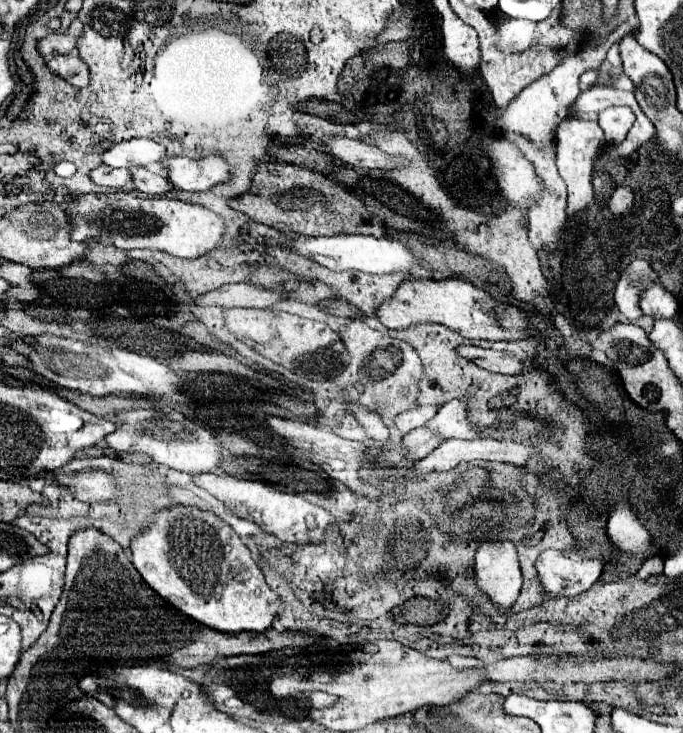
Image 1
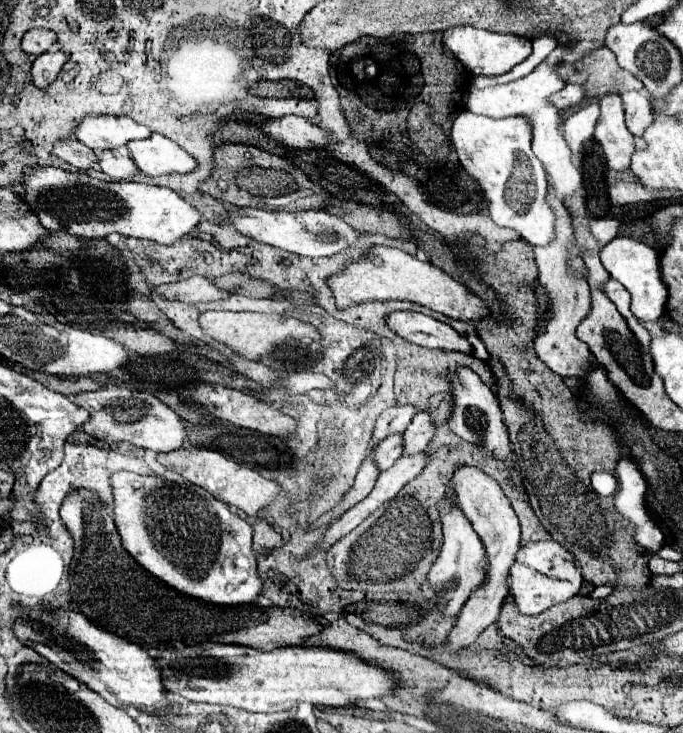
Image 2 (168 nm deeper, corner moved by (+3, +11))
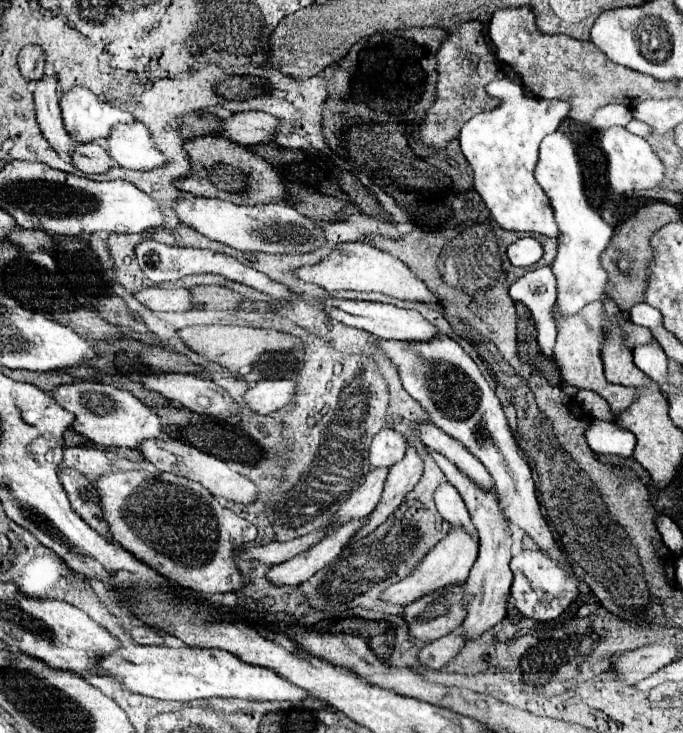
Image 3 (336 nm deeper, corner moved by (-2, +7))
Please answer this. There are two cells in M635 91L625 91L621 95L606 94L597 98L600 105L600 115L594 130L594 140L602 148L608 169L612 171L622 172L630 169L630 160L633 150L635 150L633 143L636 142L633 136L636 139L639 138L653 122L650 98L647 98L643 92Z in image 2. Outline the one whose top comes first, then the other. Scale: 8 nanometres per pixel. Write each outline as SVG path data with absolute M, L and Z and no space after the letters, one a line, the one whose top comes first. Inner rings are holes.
M623 92L620 97L625 107L625 122L627 129L633 136L639 138L644 131L653 122L653 112L650 98L647 98L643 92Z
M606 94L597 98L600 115L594 130L594 140L600 145L608 169L622 172L630 169L636 140L627 129L625 107L618 94Z

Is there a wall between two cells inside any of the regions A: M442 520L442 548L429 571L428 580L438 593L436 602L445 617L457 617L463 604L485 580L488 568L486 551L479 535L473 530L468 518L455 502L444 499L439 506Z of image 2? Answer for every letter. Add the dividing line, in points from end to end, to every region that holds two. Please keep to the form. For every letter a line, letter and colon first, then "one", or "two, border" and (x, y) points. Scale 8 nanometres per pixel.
A: one

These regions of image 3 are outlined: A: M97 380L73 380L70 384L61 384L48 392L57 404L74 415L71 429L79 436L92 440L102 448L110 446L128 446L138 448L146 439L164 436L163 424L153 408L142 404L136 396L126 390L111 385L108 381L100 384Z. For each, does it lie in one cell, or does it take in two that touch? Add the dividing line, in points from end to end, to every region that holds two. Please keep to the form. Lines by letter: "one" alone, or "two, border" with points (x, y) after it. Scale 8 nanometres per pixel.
A: one

